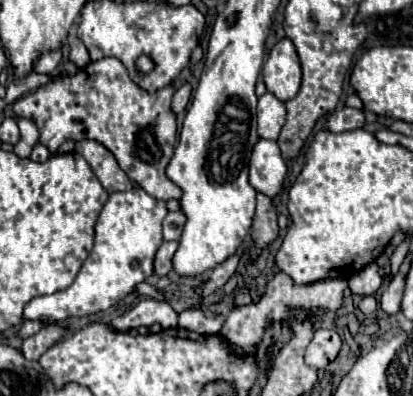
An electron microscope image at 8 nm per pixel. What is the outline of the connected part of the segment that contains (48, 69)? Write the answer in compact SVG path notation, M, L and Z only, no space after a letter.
M49 50L37 58L37 62L33 64L33 72L51 74L59 66L59 62L61 62L61 50Z

